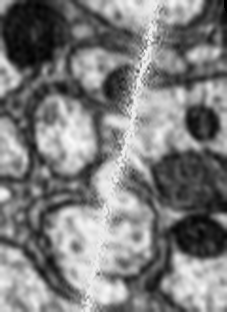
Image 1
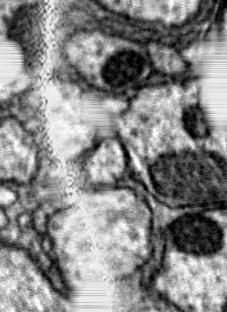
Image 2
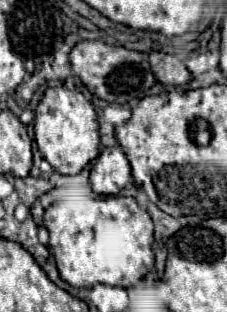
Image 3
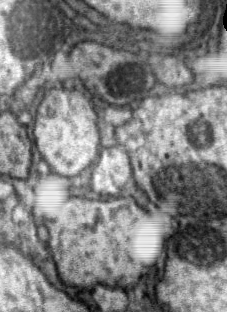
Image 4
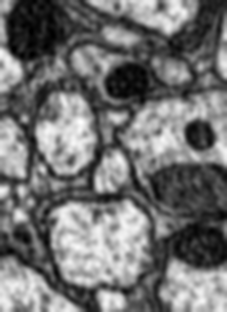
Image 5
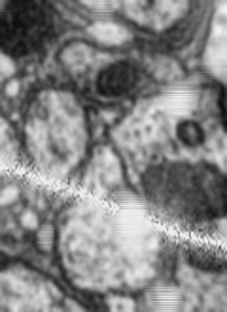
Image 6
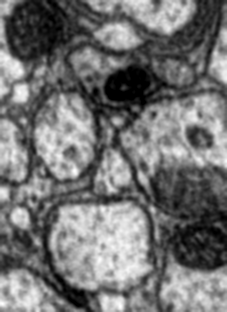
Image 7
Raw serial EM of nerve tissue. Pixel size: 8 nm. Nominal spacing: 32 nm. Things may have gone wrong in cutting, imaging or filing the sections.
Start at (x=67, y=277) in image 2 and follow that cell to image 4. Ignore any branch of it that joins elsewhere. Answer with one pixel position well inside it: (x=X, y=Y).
(x=107, y=242)

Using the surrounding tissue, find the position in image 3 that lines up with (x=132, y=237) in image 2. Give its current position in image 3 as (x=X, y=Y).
(x=135, y=246)

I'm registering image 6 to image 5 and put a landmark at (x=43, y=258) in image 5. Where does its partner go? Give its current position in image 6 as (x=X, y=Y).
(x=52, y=261)

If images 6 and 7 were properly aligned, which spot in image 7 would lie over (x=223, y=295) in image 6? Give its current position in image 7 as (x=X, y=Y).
(x=214, y=292)

